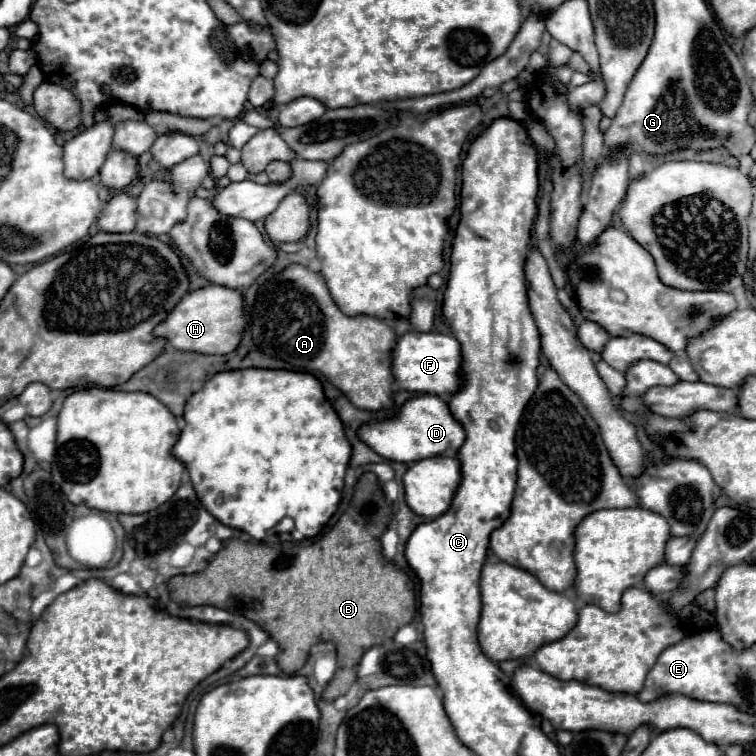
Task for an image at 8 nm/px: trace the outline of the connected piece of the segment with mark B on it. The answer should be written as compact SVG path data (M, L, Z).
M365 473L361 475L355 487L355 497L347 513L349 517L345 515L343 521L337 521L337 525L329 533L325 533L323 539L307 547L301 547L297 543L283 543L279 545L279 549L269 547L265 543L255 543L255 541L245 543L241 539L229 539L235 543L229 545L223 543L223 549L209 561L205 573L175 575L173 579L169 579L167 587L171 599L175 603L185 603L189 607L207 605L207 601L211 605L213 601L213 607L241 613L247 619L255 621L271 635L271 639L279 643L277 663L285 673L299 671L307 661L309 649L319 641L333 641L337 645L339 667L357 667L367 649L389 641L401 625L411 623L417 611L411 577L405 571L397 569L381 553L379 537L385 533L391 521L391 513L393 513L393 503L385 497L379 479L375 475Z

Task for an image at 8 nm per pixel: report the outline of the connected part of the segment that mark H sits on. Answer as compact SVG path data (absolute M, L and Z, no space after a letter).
M209 285L185 295L185 299L181 299L181 303L169 313L169 319L157 327L155 335L165 335L165 339L169 339L169 345L175 349L225 355L239 347L245 327L247 317L243 311L243 291L223 285Z

